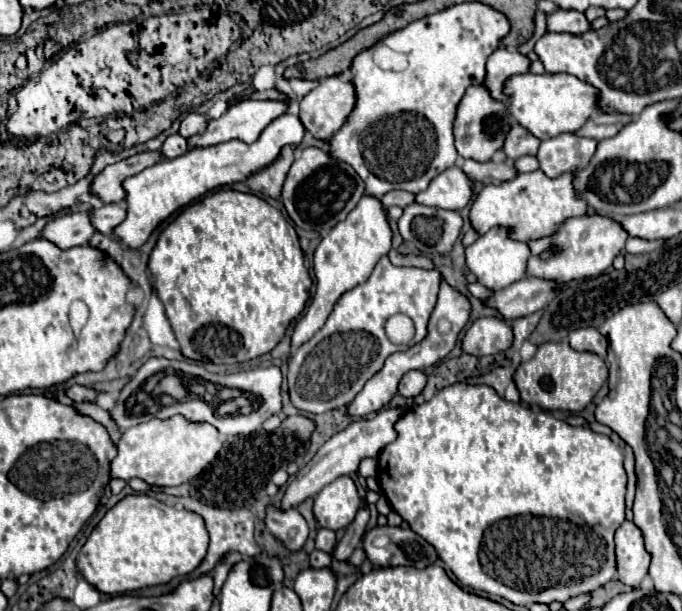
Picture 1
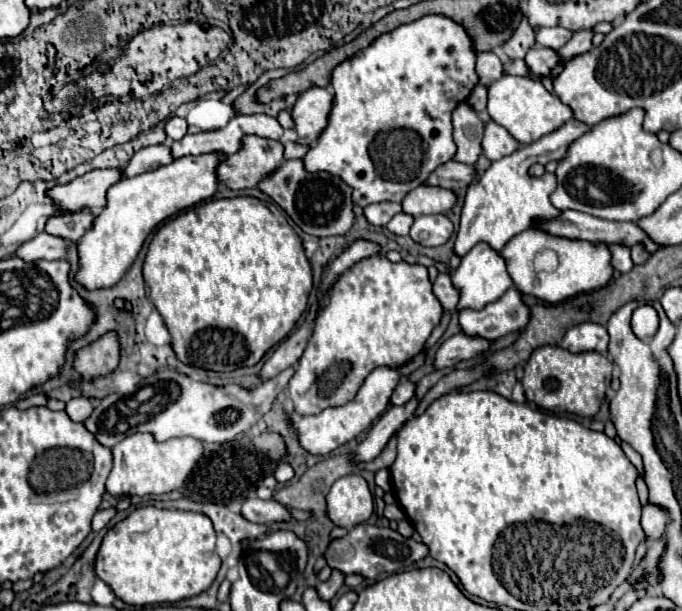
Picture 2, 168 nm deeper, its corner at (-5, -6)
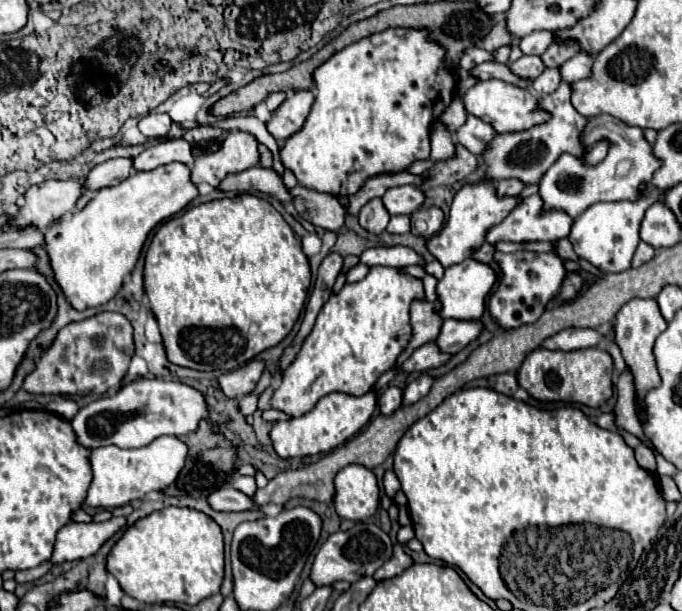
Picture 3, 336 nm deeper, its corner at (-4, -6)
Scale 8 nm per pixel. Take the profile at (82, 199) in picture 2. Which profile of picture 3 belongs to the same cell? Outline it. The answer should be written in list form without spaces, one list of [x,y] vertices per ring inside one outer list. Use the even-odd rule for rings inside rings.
[[[70,179],[70,181],[44,181],[38,185],[32,185],[24,193],[24,203],[20,203],[20,211],[10,217],[6,227],[16,227],[16,229],[26,229],[26,227],[36,227],[36,229],[46,229],[52,221],[68,215],[74,211],[74,203],[82,195],[82,181],[80,179]]]

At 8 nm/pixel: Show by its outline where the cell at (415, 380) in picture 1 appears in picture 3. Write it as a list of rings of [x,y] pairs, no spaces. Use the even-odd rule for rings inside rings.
[[[388,387],[382,391],[382,395],[378,399],[378,407],[380,407],[382,415],[392,415],[400,405],[402,405],[402,389]]]

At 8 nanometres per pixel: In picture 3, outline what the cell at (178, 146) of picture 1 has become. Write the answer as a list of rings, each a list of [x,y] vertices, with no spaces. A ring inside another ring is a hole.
[[[110,159],[90,169],[90,173],[82,179],[82,189],[98,191],[102,187],[118,185],[132,173],[132,159]]]

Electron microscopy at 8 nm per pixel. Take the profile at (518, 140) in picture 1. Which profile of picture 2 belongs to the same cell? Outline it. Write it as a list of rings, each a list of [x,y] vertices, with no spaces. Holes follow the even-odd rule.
[[[489,121],[485,127],[485,137],[483,137],[483,155],[491,161],[503,159],[507,155],[511,155],[513,151],[517,151],[517,147],[521,147],[521,143],[517,143],[517,139],[513,139],[513,135],[509,135],[509,131],[505,131],[505,127],[501,127],[499,123]]]

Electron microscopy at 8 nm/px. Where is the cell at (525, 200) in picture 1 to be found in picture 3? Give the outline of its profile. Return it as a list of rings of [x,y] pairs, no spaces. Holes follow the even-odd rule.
[[[480,181],[476,185],[466,185],[454,197],[448,221],[436,235],[432,235],[428,239],[426,249],[442,263],[442,267],[462,263],[472,253],[472,249],[476,249],[484,243],[484,235],[486,235],[488,227],[498,225],[518,203],[520,203],[518,197],[504,197],[504,199],[496,197],[492,181]]]

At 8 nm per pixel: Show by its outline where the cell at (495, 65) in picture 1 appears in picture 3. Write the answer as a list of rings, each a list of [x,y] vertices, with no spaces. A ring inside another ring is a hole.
[[[454,99],[446,109],[444,109],[444,115],[440,115],[438,123],[442,123],[444,127],[448,127],[450,133],[456,133],[466,121],[466,109],[462,105],[460,99]]]

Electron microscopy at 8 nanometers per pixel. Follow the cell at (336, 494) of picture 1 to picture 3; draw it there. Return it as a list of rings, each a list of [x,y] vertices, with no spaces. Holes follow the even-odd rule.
[[[348,465],[336,475],[336,513],[342,519],[364,521],[378,509],[378,481],[368,467]]]

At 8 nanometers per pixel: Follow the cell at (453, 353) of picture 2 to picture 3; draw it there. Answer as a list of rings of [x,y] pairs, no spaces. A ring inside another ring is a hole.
[[[426,343],[422,347],[418,347],[404,363],[402,363],[402,373],[422,373],[434,367],[440,367],[442,363],[446,363],[450,359],[450,355],[442,353],[434,343]]]

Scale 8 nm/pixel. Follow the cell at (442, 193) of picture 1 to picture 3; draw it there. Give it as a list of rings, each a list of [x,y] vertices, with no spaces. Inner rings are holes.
[[[414,185],[390,187],[384,193],[382,203],[390,215],[410,215],[424,203],[424,193]]]

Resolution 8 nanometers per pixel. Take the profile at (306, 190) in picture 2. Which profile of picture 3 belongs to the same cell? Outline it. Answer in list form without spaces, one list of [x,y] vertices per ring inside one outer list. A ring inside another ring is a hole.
[[[250,167],[250,169],[236,173],[236,175],[226,175],[220,181],[218,189],[224,193],[226,191],[248,193],[252,189],[258,189],[258,191],[264,191],[268,195],[274,195],[284,205],[290,205],[290,201],[292,201],[288,189],[282,183],[282,177],[276,175],[272,169],[262,169],[262,167]]]

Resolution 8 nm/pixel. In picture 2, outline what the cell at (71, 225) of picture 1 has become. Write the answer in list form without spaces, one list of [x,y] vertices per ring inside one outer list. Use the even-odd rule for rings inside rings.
[[[43,231],[35,239],[23,243],[15,255],[25,261],[65,259],[67,257],[67,243],[65,243],[65,239],[57,239],[57,235],[49,235],[47,231]]]

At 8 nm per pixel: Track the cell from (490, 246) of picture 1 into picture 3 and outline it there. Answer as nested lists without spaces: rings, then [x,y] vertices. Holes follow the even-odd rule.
[[[464,259],[462,263],[448,267],[444,277],[436,285],[436,299],[442,305],[440,317],[458,319],[458,321],[478,321],[486,309],[486,297],[494,283],[496,283],[496,273],[488,265],[476,263],[474,259]]]

